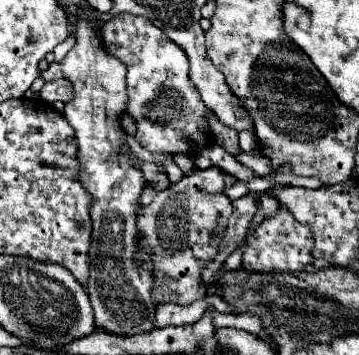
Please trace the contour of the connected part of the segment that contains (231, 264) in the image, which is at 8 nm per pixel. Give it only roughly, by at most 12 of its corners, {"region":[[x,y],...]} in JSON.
{"region":[[245,244],[239,245],[226,259],[226,269],[240,267]]}

